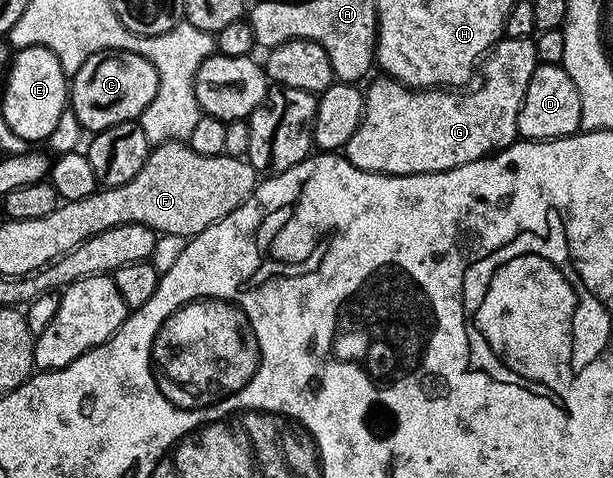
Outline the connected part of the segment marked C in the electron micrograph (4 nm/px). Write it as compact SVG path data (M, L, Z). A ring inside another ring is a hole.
M124 51L105 52L88 58L71 77L68 102L81 127L95 134L114 125L139 119L142 111L157 95L157 88L158 74L145 57Z

